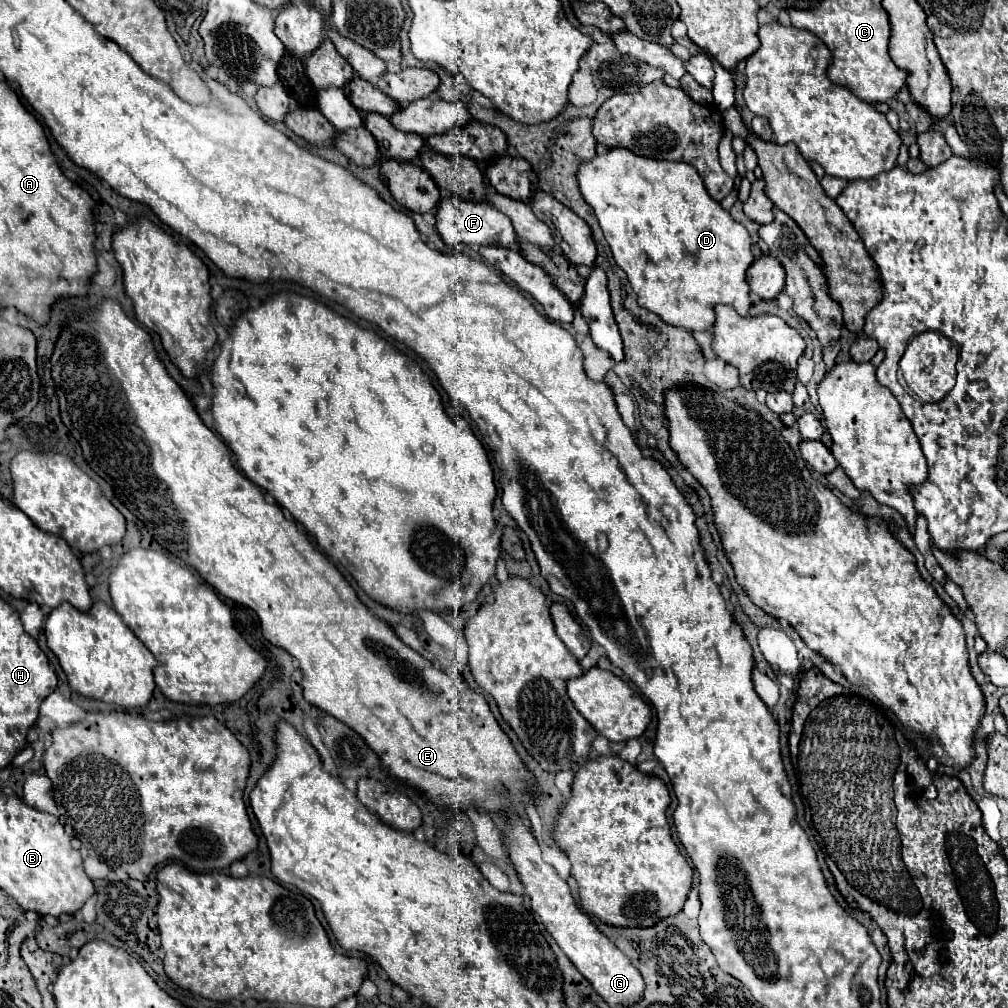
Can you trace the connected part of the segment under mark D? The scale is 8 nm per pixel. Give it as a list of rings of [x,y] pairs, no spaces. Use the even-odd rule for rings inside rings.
[[[614,148],[606,154],[596,154],[590,162],[582,162],[578,168],[578,184],[584,200],[594,208],[614,260],[626,272],[642,308],[658,314],[668,324],[692,332],[706,330],[714,324],[716,304],[728,304],[736,308],[740,316],[748,314],[750,296],[746,268],[754,260],[750,252],[750,234],[742,224],[732,220],[730,212],[708,196],[694,166],[686,162],[658,162],[636,156],[626,148]]]

